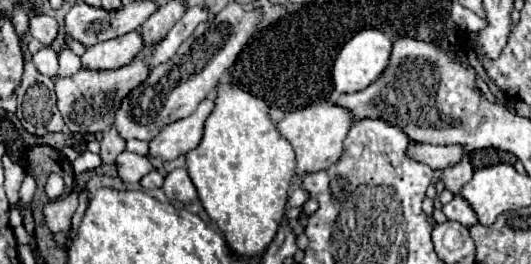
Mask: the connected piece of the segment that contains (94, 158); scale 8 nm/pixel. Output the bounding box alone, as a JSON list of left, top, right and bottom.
[72,150,102,174]

